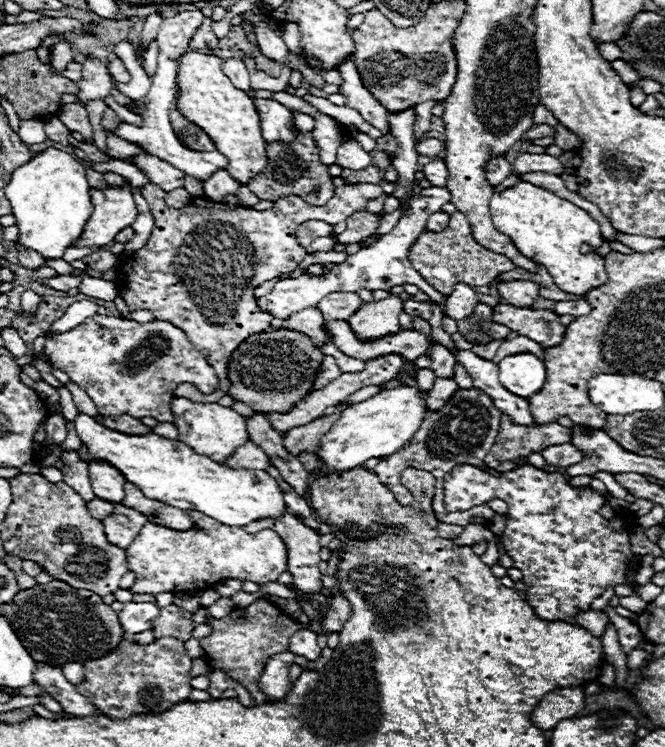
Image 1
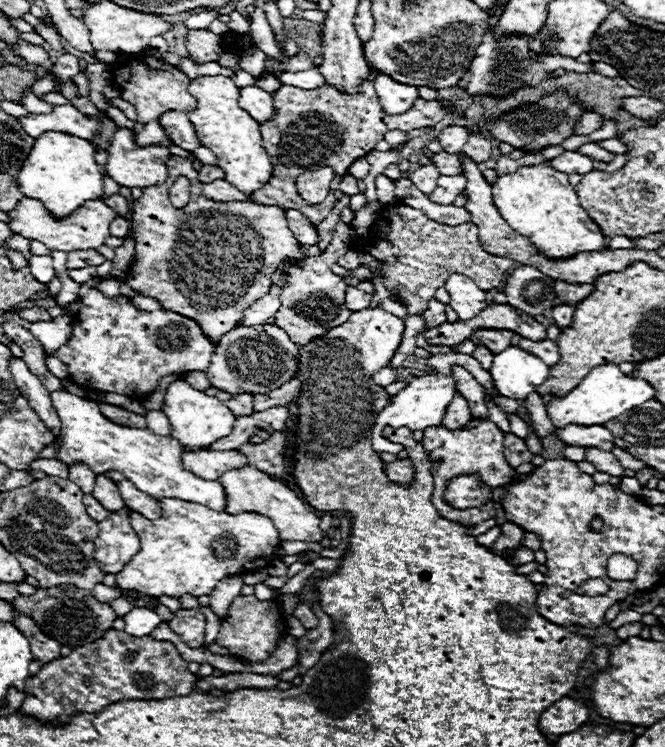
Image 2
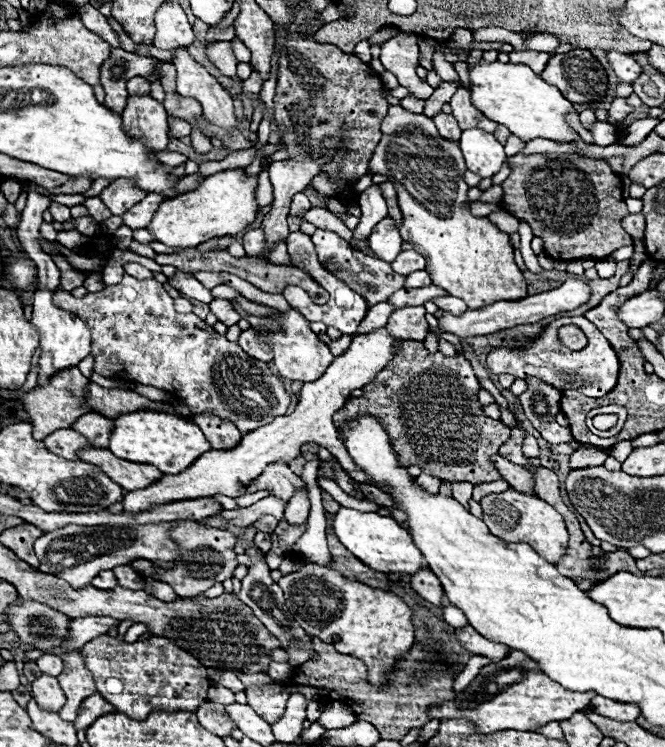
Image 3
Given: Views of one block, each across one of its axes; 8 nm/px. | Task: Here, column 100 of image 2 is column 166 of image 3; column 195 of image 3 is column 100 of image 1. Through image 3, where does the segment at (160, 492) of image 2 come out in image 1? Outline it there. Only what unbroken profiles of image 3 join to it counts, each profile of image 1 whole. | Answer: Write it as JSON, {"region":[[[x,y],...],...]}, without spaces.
{"region":[[[86,414],[74,418],[74,428],[82,444],[88,448],[90,460],[106,460],[108,464],[114,464],[114,468],[118,468],[126,480],[136,484],[150,500],[180,510],[198,510],[226,526],[244,526],[264,516],[280,516],[286,508],[276,480],[264,470],[230,470],[196,454],[180,440],[168,440],[152,432],[141,436],[122,434],[98,424]]]}

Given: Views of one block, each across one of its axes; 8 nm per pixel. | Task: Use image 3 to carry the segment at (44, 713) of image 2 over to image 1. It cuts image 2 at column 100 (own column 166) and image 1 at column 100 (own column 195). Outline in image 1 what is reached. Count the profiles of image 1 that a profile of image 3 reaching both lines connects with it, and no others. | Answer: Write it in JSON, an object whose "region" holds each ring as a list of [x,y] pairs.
{"region":[[[162,638],[154,644],[140,646],[128,640],[118,644],[116,652],[110,652],[98,660],[84,662],[84,682],[76,690],[86,696],[98,710],[112,718],[128,718],[130,714],[164,712],[172,704],[188,700],[192,658],[184,650],[184,642],[178,638]]]}

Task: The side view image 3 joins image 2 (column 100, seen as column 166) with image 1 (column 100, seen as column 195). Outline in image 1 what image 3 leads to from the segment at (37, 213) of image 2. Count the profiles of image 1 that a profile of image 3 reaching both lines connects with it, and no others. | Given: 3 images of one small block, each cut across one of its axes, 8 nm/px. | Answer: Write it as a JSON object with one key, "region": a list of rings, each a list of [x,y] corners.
{"region":[[[126,184],[124,188],[110,186],[106,190],[92,190],[92,204],[94,212],[86,222],[78,246],[100,248],[110,244],[114,236],[120,230],[132,226],[138,216],[130,184]]]}

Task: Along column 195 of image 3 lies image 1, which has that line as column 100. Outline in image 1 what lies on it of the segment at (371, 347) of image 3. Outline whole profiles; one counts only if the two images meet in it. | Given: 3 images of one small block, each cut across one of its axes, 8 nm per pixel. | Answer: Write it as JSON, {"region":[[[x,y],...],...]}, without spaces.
{"region":[[[90,462],[90,484],[100,500],[122,502],[124,498],[124,482],[126,478],[106,462]]]}

